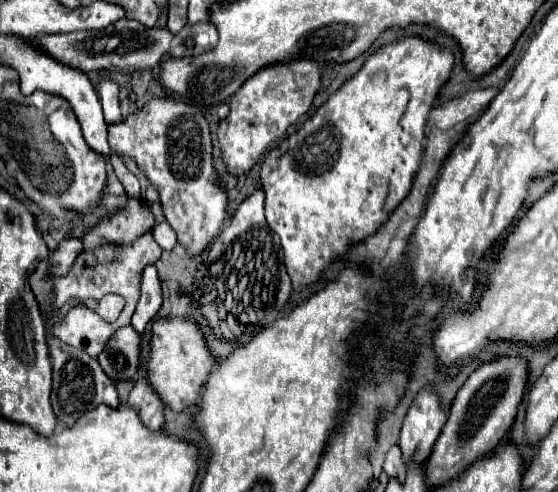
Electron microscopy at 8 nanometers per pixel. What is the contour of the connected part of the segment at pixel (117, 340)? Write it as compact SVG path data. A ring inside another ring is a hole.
M121 327L97 361L113 381L131 379L139 369L139 333L133 327Z

